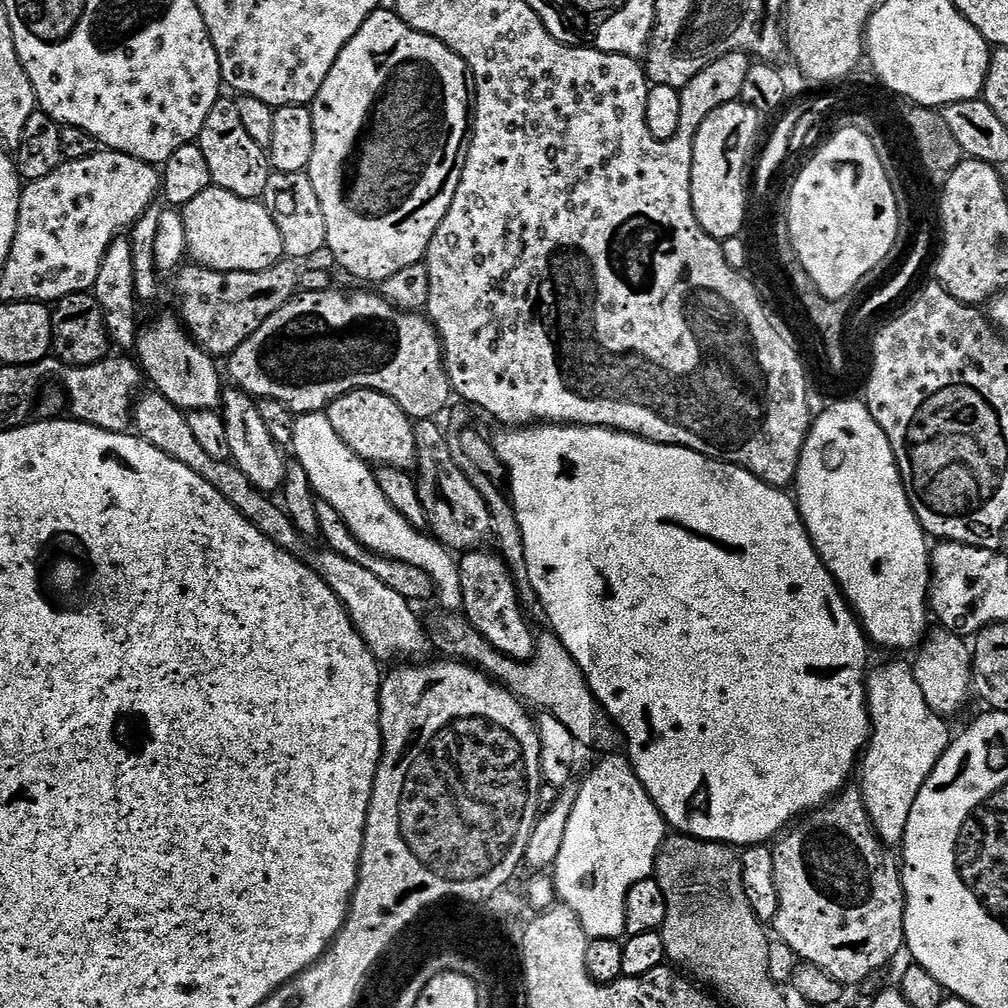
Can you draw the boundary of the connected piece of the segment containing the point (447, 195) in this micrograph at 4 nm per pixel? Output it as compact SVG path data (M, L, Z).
M384 11L372 12L366 22L362 22L358 34L354 34L354 38L346 42L342 54L338 54L326 82L322 82L322 90L318 90L318 94L312 99L310 111L314 122L314 150L306 169L314 186L314 194L318 194L318 203L322 205L322 214L326 217L327 251L332 251L333 258L350 275L373 282L388 280L398 274L398 270L406 270L406 266L421 263L427 257L430 242L442 218L446 218L450 202L454 202L454 194L460 181L458 161L470 132L470 73L464 66L464 59L433 36L415 32L409 24L400 20L395 11Z

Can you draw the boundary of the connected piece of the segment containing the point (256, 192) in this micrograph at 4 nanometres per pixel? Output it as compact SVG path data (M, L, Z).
M221 98L216 101L202 126L198 143L202 154L206 154L206 166L210 166L215 187L230 190L230 194L238 194L238 198L247 200L260 200L263 197L270 175L270 160L265 149L260 148L250 134L246 134L246 126L242 126L235 99Z

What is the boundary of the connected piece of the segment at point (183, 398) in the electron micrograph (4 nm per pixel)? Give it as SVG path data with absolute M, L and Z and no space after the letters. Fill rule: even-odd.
M175 315L172 316L164 316L161 320L154 321L145 332L143 329L139 333L138 339L135 341L134 352L140 355L138 364L143 375L147 379L148 376L152 379L153 386L151 387L157 393L166 397L185 413L219 409L222 404L222 387L220 388L220 372L216 369L217 361L189 336L188 329L184 327L183 323Z

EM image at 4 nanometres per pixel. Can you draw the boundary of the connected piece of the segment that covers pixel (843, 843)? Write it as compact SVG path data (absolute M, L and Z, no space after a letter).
M848 786L836 793L827 804L805 815L799 822L793 823L783 834L775 837L771 845L774 856L774 886L778 892L778 910L775 918L770 921L771 927L776 927L780 940L792 952L801 956L801 961L820 968L843 986L860 984L867 976L875 974L879 968L884 968L905 947L904 943L904 881L901 869L892 861L889 849L876 835L868 812L864 809L864 800L860 796L859 787Z

